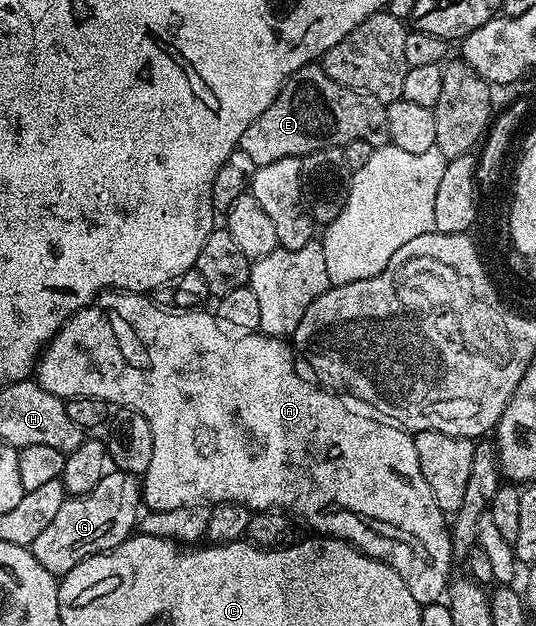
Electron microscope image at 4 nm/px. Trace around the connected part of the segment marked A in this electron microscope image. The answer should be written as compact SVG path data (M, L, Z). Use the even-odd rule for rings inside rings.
M103 292L89 302L82 310L78 310L64 325L61 330L55 332L53 338L50 339L45 350L42 351L36 363L36 381L38 385L43 386L48 392L52 392L60 399L79 398L80 396L92 396L104 400L111 407L125 408L127 410L135 410L140 412L140 416L144 416L144 420L148 420L148 424L152 428L152 464L146 470L144 477L141 479L140 485L142 487L141 501L144 503L147 511L151 510L171 510L172 508L180 508L181 506L196 506L199 504L217 504L219 502L235 502L241 506L248 507L251 512L274 512L282 511L289 512L295 519L303 518L308 525L311 526L311 531L317 532L322 536L329 536L332 538L341 538L342 541L350 543L351 546L367 554L370 558L379 558L384 564L392 567L400 576L400 580L404 580L404 584L408 584L408 592L412 592L412 596L416 596L416 600L420 604L428 602L439 601L447 593L448 587L452 581L452 573L450 574L450 562L452 563L452 543L450 541L451 527L448 525L447 515L440 508L440 504L436 504L436 496L432 496L432 488L428 488L428 480L424 480L424 476L420 472L420 460L416 456L416 444L413 437L407 431L403 430L401 426L389 421L379 420L377 417L365 418L362 414L357 414L354 410L349 410L344 403L341 402L337 393L331 392L329 389L321 388L317 390L310 382L305 382L300 375L294 371L294 357L296 358L295 351L283 339L271 338L268 334L261 332L242 332L237 336L239 338L229 338L225 334L227 331L220 325L219 319L213 313L205 314L205 309L199 308L196 310L162 310L158 305L153 302L146 294L131 294L129 292ZM250 434L254 438L258 438L258 442L263 446L266 451L263 452L259 458L253 458L250 455Z

